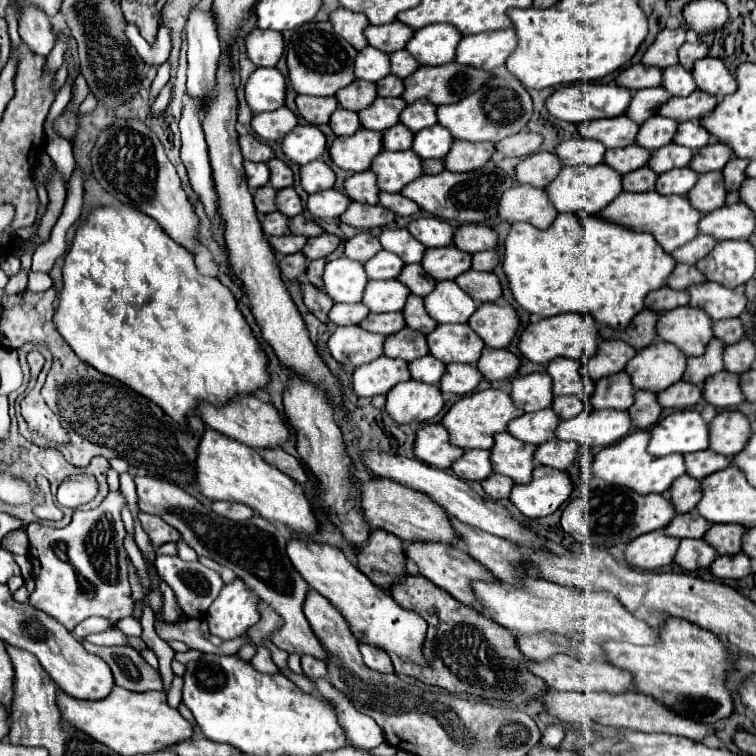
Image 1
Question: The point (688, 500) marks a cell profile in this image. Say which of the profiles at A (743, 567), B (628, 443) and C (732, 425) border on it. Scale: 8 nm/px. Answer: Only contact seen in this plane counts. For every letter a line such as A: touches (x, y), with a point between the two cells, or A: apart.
A: apart
B: touches (674, 480)
C: apart

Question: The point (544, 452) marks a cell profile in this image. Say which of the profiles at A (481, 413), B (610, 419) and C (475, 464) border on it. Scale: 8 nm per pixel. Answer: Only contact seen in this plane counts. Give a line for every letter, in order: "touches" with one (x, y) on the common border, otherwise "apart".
A: apart
B: touches (569, 440)
C: apart

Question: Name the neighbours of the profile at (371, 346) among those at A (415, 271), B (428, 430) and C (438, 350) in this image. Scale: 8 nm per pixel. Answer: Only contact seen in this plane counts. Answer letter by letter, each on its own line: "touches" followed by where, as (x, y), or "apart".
A: apart
B: apart
C: apart

